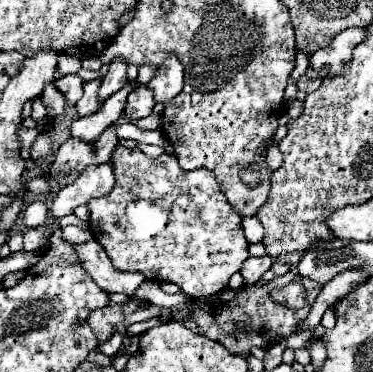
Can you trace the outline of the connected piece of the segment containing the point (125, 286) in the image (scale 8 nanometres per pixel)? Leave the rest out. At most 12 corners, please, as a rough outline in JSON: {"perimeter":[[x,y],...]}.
{"perimeter":[[96,241],[74,247],[80,265],[108,293],[132,295],[142,273],[114,269]]}

